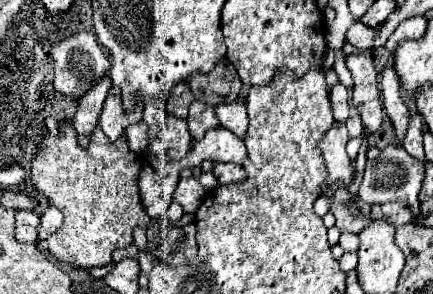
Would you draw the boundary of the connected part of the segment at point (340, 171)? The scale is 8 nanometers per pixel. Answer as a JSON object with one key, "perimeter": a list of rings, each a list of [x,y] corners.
{"perimeter":[[[333,123],[333,127],[327,131],[327,135],[319,143],[319,149],[323,151],[325,163],[329,167],[329,185],[333,181],[345,181],[349,187],[355,177],[355,167],[349,155],[345,153],[347,139],[349,135],[347,135],[345,123]]]}

